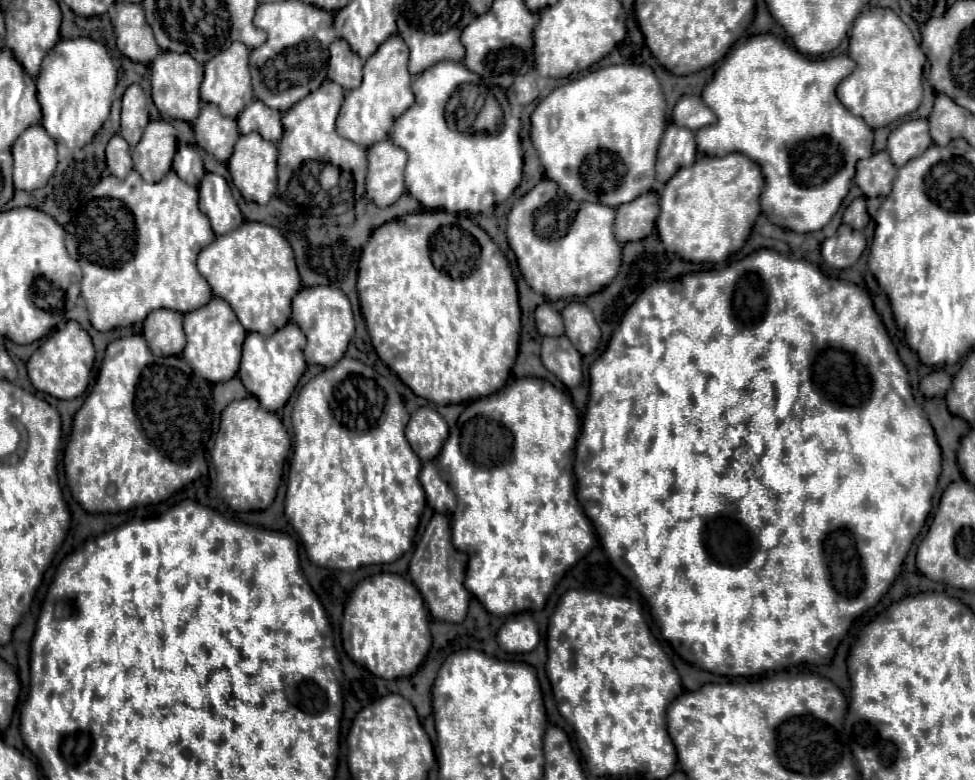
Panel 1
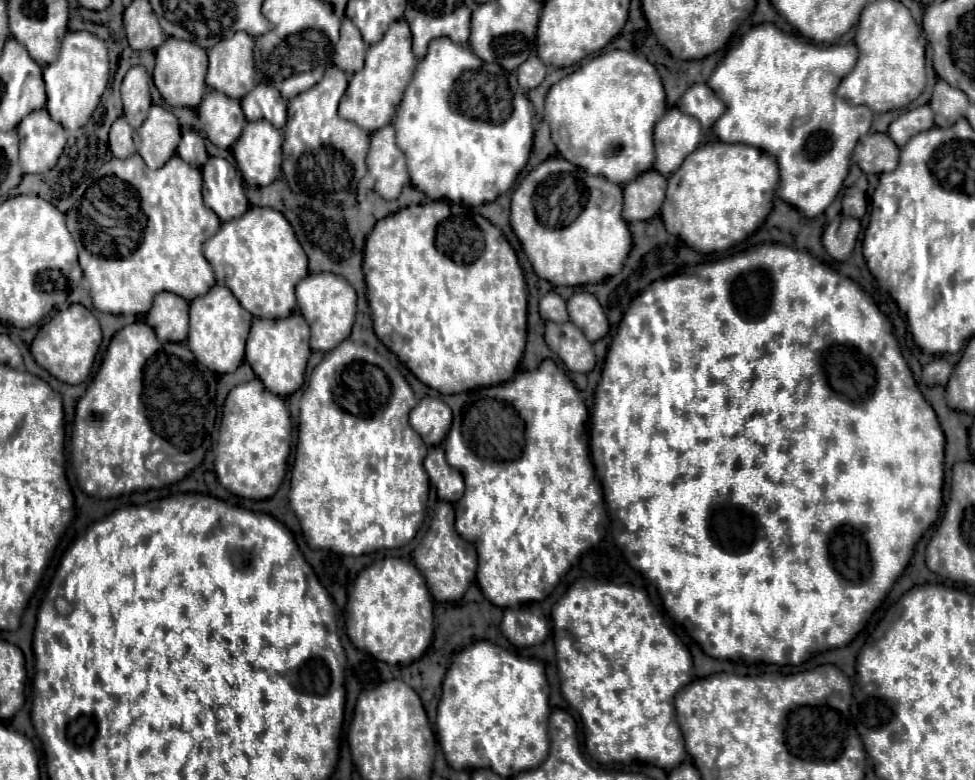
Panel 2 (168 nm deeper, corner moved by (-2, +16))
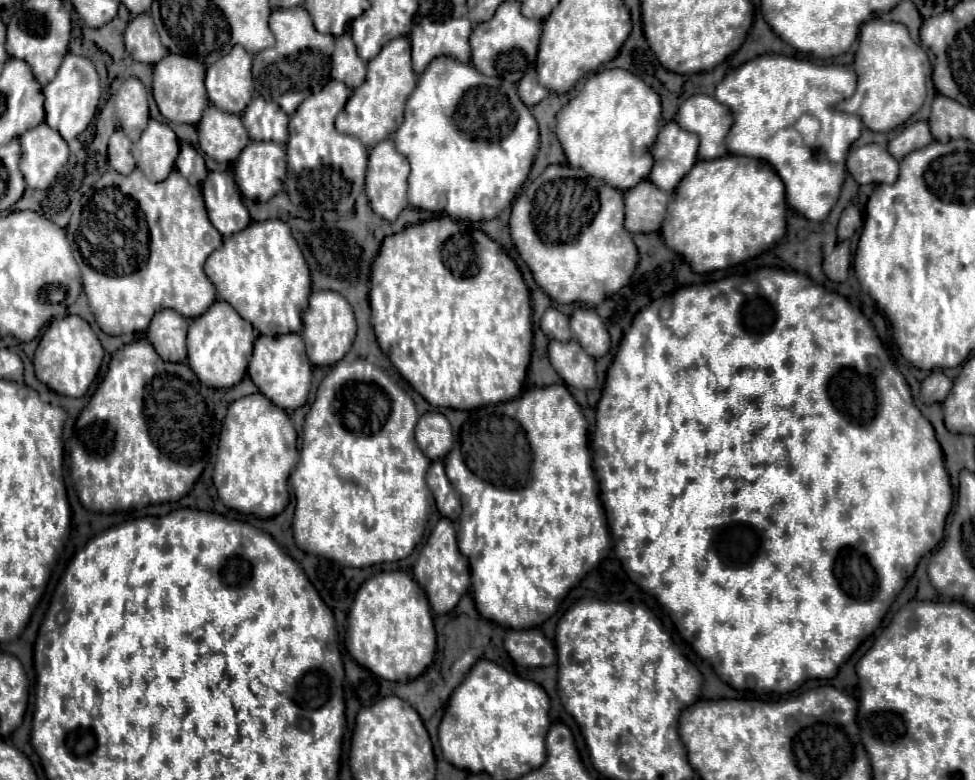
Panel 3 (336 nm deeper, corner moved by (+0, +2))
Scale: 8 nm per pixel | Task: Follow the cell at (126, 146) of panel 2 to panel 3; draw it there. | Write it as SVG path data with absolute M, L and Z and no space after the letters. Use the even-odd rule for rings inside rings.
M115 130L109 140L109 166L119 174L131 174L135 168L135 158L131 156L131 140L123 130Z

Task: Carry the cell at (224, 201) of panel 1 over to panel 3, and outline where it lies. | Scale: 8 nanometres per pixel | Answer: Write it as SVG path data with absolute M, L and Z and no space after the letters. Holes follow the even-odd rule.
M209 172L201 188L209 220L223 236L231 236L249 226L249 210L245 208L243 196L229 172Z

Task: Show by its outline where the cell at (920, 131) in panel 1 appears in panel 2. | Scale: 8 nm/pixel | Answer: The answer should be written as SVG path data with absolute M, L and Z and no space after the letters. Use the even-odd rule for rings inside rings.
M925 104L925 106L919 106L919 108L913 108L913 110L899 114L899 118L893 120L889 126L889 136L899 148L903 148L911 136L915 136L923 130L929 130L933 126L935 126L933 112Z

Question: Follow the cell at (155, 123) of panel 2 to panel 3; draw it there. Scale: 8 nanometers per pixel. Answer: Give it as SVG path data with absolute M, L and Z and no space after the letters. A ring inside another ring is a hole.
M151 120L143 130L137 150L137 168L151 180L161 182L169 176L179 154L179 140L175 132L157 120Z

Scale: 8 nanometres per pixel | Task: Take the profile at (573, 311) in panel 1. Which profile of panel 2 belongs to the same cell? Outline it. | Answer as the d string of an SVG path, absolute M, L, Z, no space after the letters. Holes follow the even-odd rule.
M575 292L567 300L567 310L569 310L569 320L587 336L587 340L597 342L609 332L607 316L593 294Z

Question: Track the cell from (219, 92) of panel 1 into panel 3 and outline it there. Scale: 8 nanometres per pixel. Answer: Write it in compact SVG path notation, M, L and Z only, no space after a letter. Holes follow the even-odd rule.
M243 46L233 50L207 68L205 88L209 100L229 114L243 114L251 102L253 78L251 78L251 54Z

